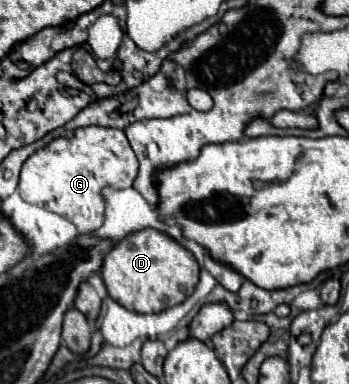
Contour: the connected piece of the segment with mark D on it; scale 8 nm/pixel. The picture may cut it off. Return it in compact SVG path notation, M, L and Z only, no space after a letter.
M146 228L122 238L116 248L104 258L102 280L114 302L120 302L126 310L136 310L138 314L156 314L166 308L182 304L192 296L198 284L200 266L194 256L168 236Z

